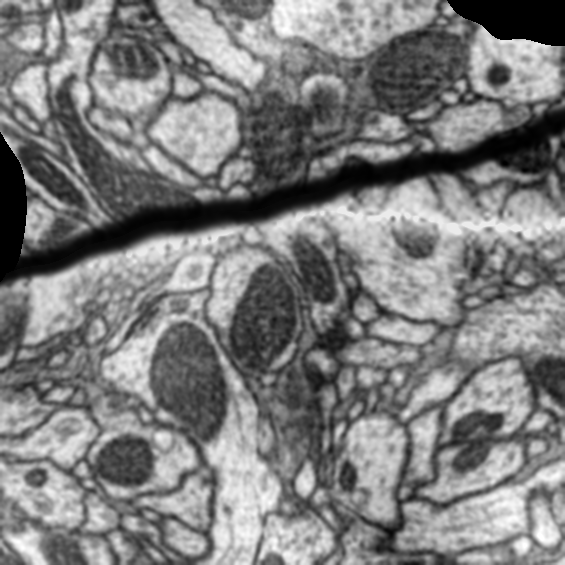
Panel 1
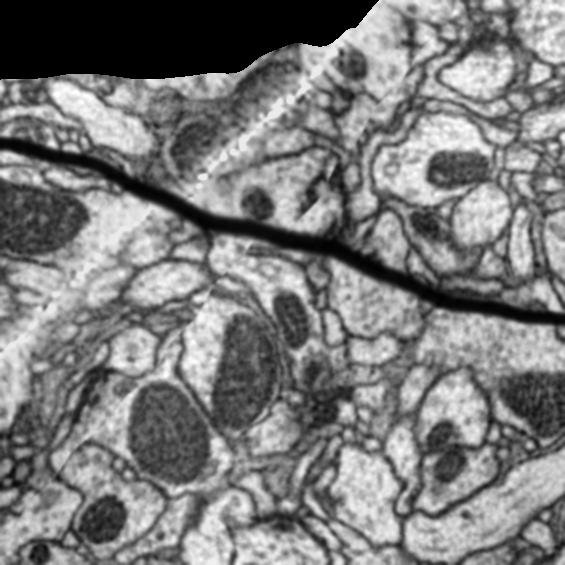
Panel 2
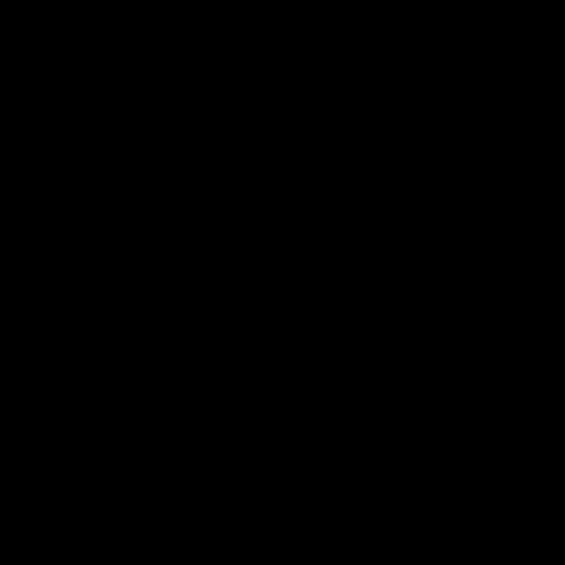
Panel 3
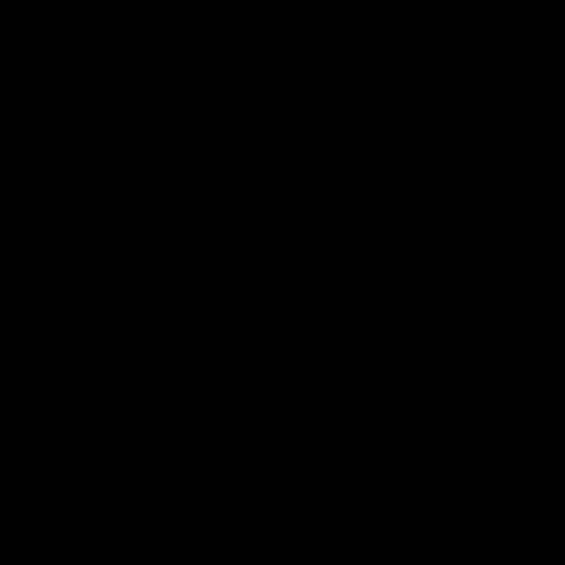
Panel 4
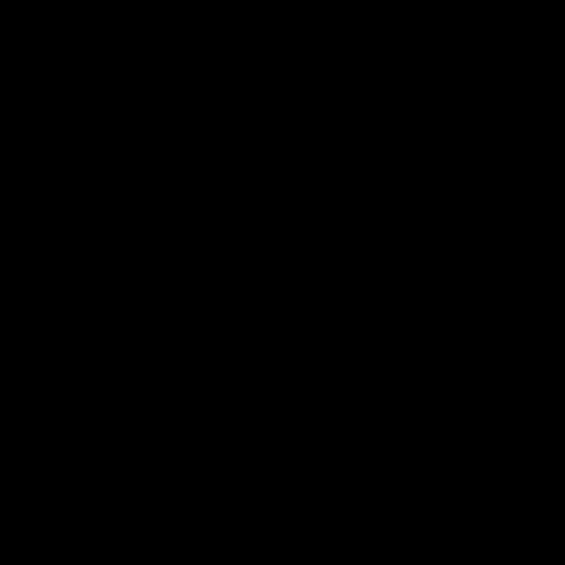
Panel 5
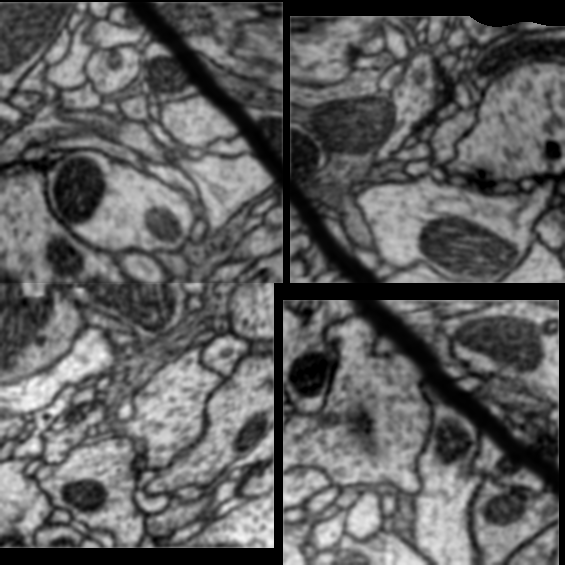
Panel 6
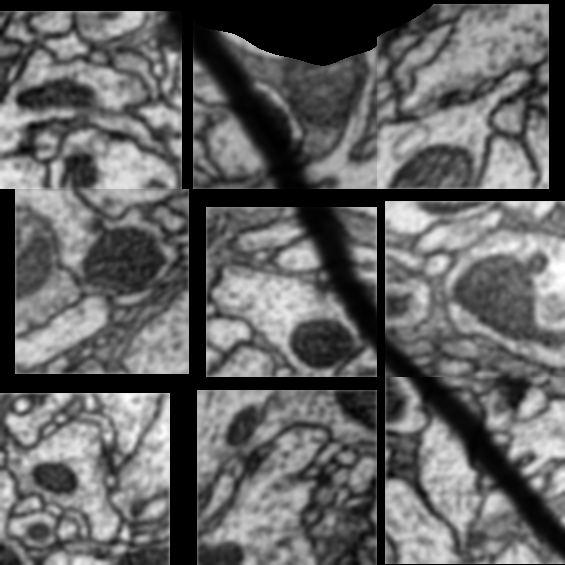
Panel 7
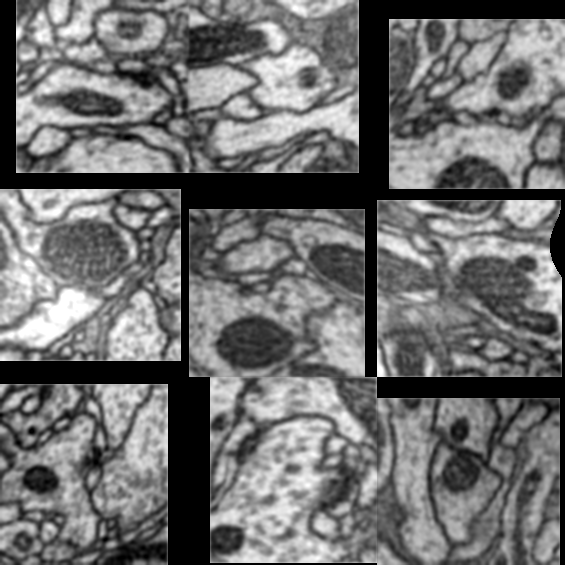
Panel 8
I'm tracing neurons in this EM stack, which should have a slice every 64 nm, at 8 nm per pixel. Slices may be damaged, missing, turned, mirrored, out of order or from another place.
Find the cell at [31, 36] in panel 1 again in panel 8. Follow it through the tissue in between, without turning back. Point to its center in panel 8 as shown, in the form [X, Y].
[58, 8]

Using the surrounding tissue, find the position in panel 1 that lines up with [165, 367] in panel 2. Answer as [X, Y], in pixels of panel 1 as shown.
[190, 313]

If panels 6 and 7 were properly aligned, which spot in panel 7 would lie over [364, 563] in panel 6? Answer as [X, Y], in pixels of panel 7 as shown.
[361, 511]

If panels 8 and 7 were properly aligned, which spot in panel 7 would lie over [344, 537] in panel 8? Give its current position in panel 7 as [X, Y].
[331, 534]

